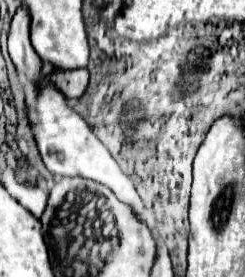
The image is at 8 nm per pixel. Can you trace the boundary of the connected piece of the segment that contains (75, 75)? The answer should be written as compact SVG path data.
M58 70L52 76L52 82L66 98L80 98L88 88L88 70Z

